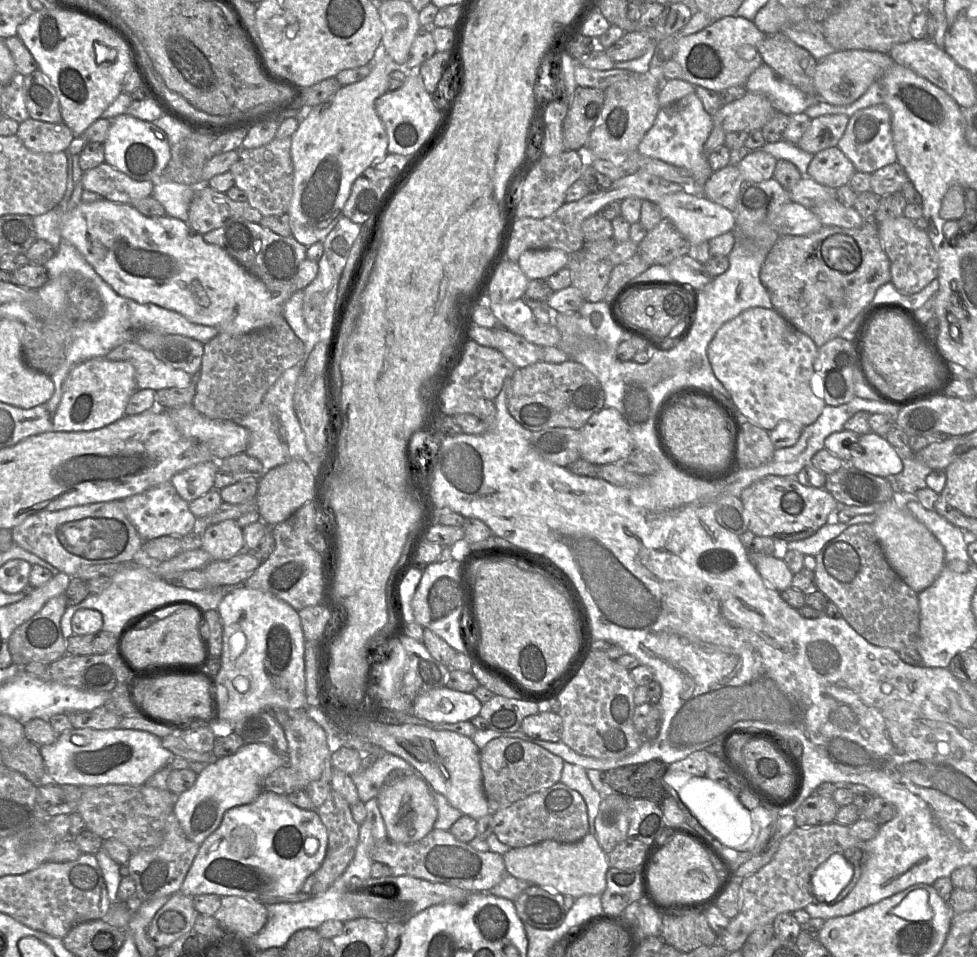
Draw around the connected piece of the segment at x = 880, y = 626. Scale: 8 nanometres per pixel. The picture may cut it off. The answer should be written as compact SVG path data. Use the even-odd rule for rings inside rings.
M855 524L829 541L815 556L814 574L817 589L840 609L842 617L869 643L899 652L915 648L920 631L918 593L912 590L889 565L872 524Z

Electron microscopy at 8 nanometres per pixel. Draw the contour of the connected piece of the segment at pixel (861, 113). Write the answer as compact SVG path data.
M882 103L856 111L849 117L846 130L837 146L858 172L871 174L897 162L888 107Z

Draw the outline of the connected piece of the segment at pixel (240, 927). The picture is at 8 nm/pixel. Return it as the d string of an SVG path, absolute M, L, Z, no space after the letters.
M240 896L221 897L221 907L214 916L231 937L251 939L267 921L266 906L258 900Z

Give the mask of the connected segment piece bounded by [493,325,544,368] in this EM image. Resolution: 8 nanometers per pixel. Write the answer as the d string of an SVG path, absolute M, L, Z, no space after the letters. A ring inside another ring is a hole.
M499 325L493 331L497 339L497 350L515 367L523 368L543 362L544 347L535 345Z

